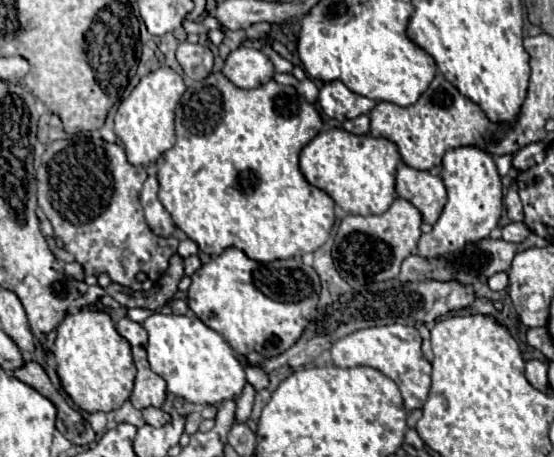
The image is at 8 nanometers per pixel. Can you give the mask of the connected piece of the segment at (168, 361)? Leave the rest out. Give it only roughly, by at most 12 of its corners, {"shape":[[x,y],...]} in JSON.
{"shape":[[151,314],[149,364],[193,404],[237,400],[245,366],[197,316]]}

